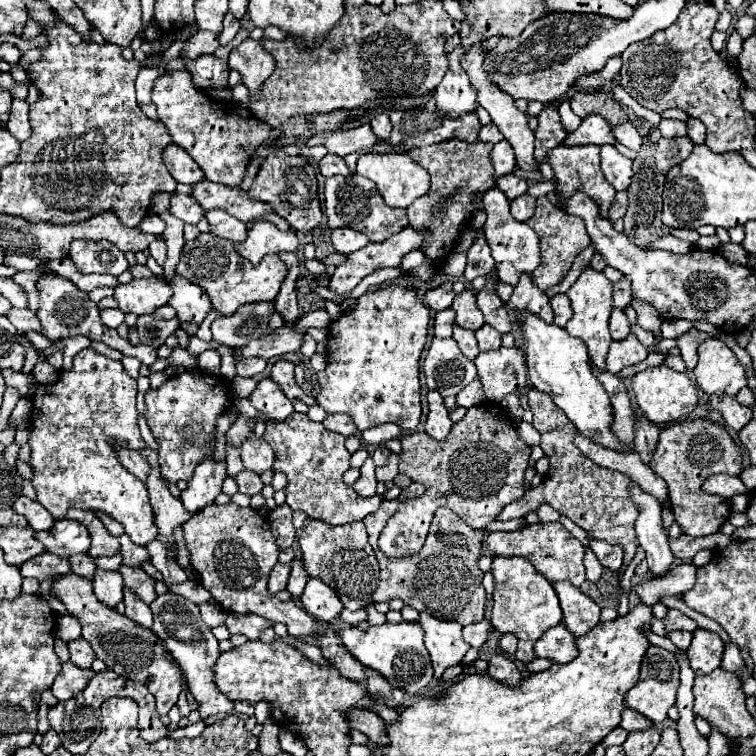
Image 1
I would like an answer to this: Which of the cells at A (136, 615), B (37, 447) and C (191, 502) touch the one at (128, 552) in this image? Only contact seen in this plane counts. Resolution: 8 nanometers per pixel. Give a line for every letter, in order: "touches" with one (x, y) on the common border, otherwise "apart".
A: apart
B: touches (134, 542)
C: apart

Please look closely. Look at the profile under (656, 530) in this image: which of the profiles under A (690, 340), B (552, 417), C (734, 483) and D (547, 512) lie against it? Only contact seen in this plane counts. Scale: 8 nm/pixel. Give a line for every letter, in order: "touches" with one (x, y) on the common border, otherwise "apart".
A: apart
B: touches (637, 510)
C: apart
D: apart

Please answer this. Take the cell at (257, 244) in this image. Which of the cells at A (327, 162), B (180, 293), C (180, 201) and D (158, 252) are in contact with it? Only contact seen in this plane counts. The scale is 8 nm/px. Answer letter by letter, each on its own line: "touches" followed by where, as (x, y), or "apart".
A: apart
B: apart
C: apart
D: apart

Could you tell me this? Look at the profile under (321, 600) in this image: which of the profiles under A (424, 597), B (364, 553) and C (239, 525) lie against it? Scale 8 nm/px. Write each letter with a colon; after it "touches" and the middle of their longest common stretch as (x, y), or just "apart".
A: apart
B: touches (330, 588)
C: touches (312, 615)

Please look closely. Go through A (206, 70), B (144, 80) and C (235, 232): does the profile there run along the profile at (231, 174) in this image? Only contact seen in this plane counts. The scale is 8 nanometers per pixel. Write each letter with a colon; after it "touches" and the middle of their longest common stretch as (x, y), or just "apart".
A: touches (193, 82)
B: touches (150, 97)
C: apart

